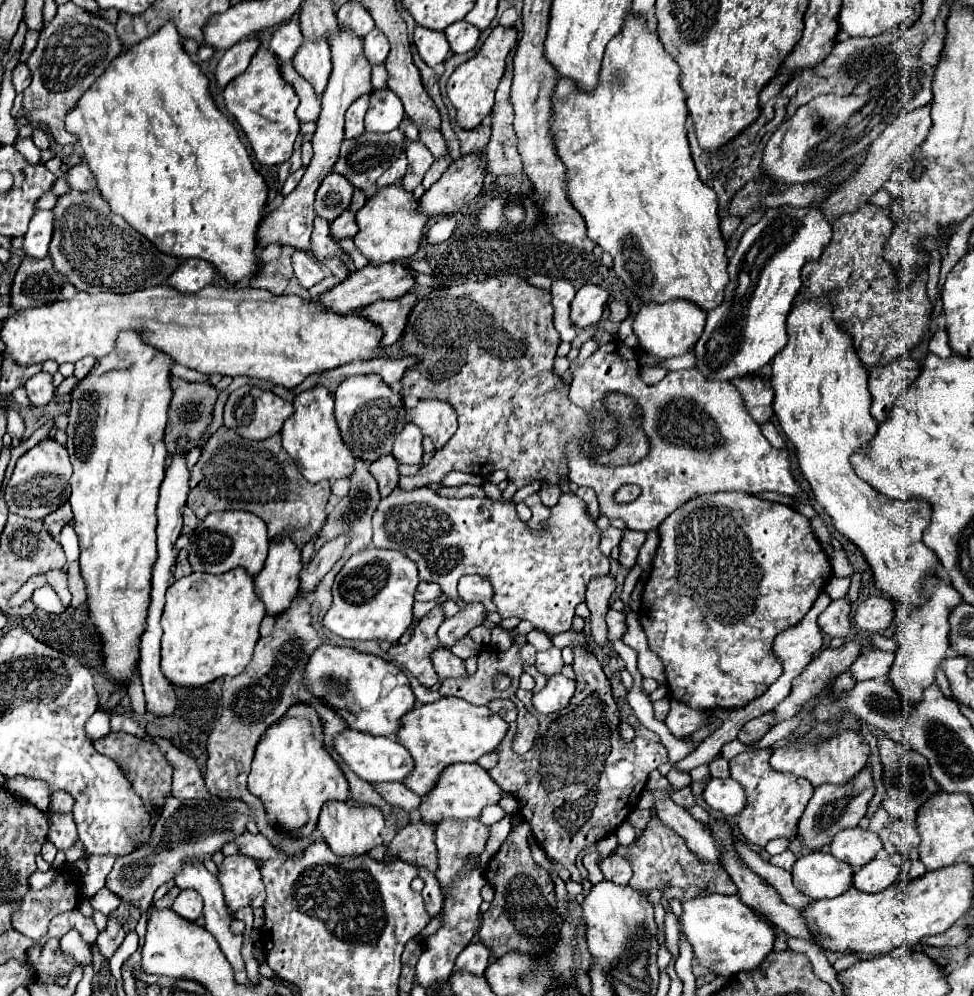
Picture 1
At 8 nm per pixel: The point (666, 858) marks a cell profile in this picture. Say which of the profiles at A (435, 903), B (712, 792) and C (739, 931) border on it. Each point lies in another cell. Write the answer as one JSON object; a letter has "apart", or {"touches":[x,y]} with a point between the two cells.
{"A":"apart","B":"apart","C":{"touches":[709,894]}}

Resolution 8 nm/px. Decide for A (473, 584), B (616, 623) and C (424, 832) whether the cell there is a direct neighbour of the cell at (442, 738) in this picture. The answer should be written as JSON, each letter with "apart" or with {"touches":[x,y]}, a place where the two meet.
{"A":"apart","B":"apart","C":"apart"}

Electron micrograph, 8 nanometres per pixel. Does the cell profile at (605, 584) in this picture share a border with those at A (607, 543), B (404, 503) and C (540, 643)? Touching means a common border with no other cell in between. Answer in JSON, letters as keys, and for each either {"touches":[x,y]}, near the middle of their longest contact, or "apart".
{"A":"apart","B":{"touches":[588,582]},"C":"apart"}

